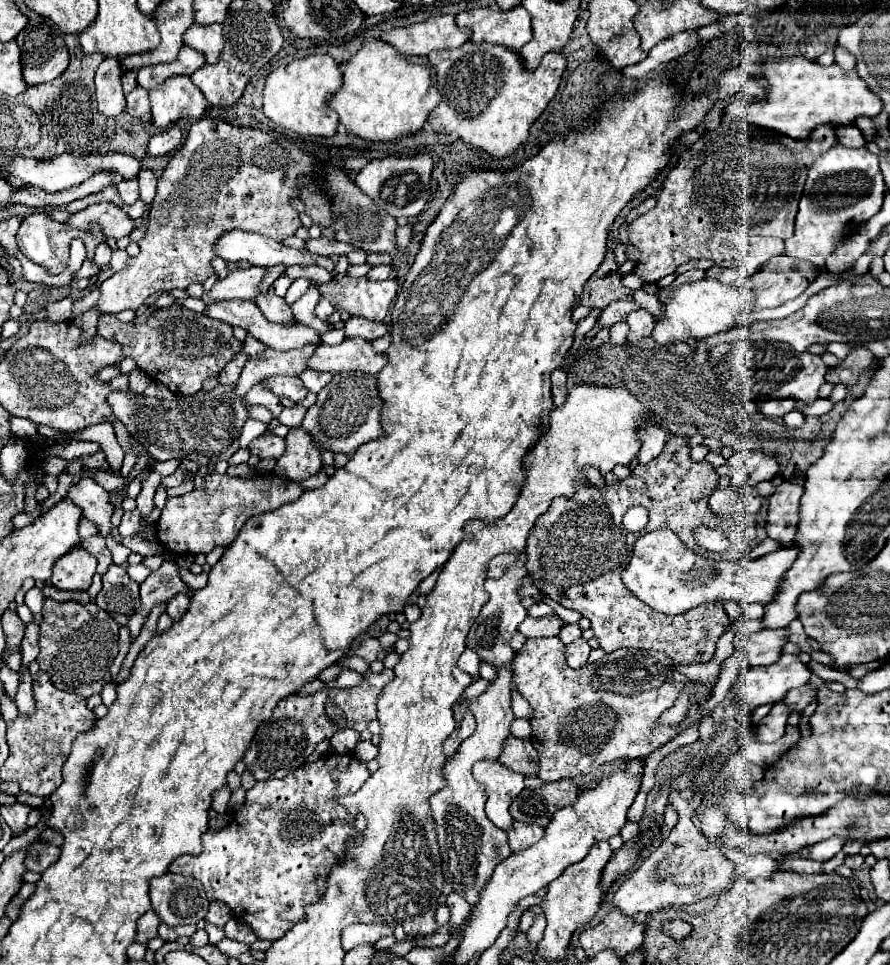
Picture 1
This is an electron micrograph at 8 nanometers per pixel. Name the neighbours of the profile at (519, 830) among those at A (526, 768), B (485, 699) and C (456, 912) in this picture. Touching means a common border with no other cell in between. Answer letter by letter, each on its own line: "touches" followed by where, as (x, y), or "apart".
A: apart
B: touches (508, 842)
C: apart

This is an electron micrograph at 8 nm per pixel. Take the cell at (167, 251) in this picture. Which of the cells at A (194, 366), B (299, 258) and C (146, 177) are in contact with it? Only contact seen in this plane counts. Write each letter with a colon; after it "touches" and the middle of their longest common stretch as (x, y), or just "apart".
A: touches (107, 313)
B: touches (243, 230)
C: touches (155, 191)

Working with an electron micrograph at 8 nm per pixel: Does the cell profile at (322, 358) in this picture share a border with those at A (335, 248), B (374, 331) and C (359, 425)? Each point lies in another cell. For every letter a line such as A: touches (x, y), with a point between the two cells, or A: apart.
A: apart
B: touches (359, 338)
C: touches (356, 371)

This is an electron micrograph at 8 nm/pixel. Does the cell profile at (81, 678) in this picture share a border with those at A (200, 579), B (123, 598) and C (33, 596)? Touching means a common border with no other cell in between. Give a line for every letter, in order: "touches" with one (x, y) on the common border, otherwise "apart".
A: apart
B: touches (108, 613)
C: touches (42, 605)

